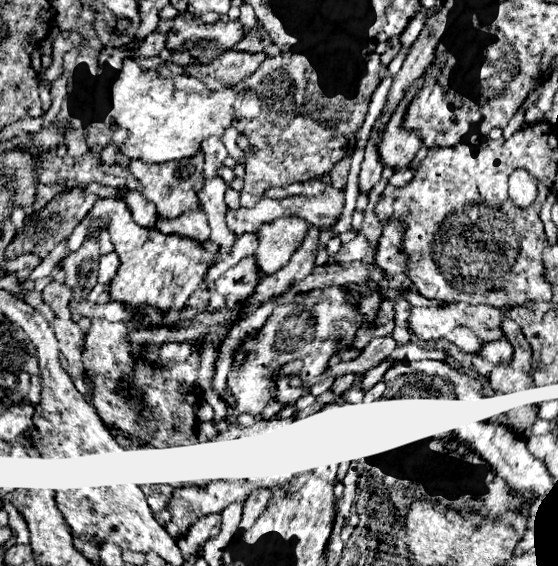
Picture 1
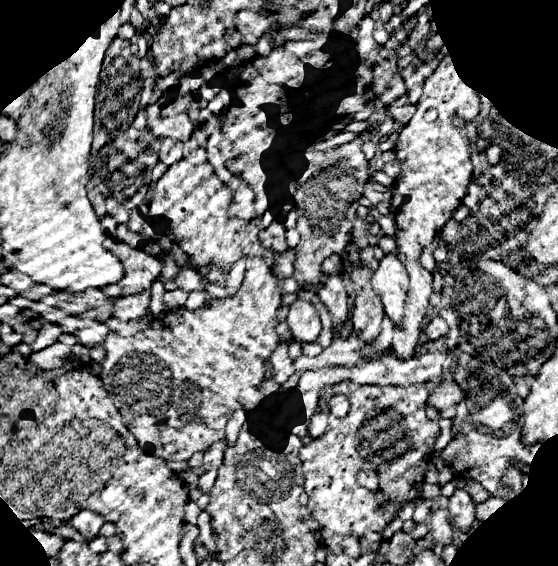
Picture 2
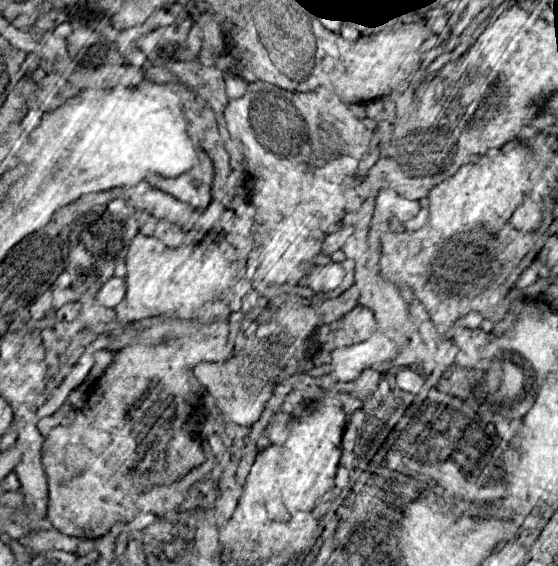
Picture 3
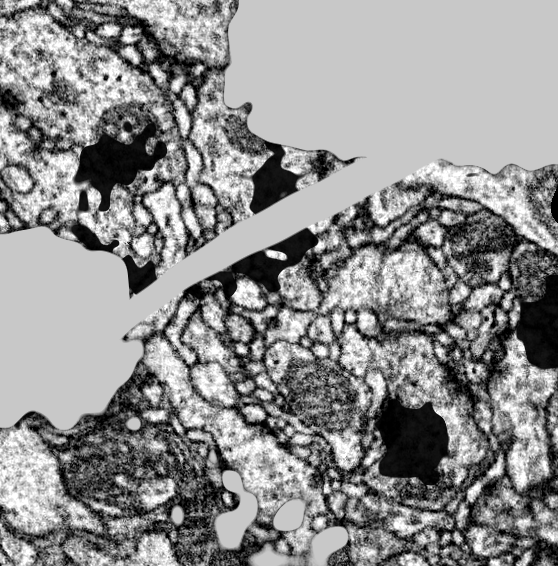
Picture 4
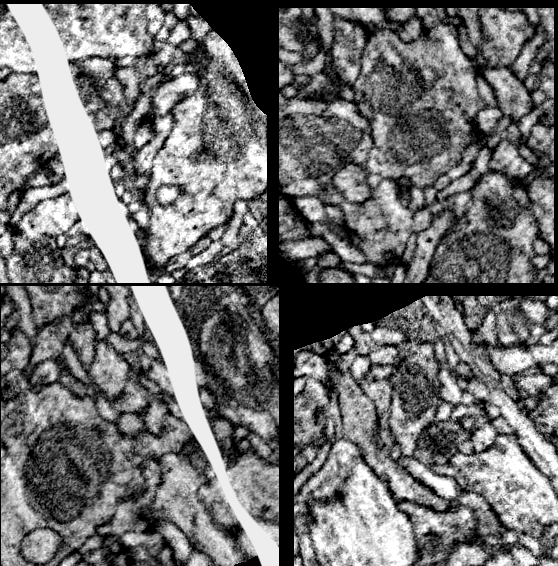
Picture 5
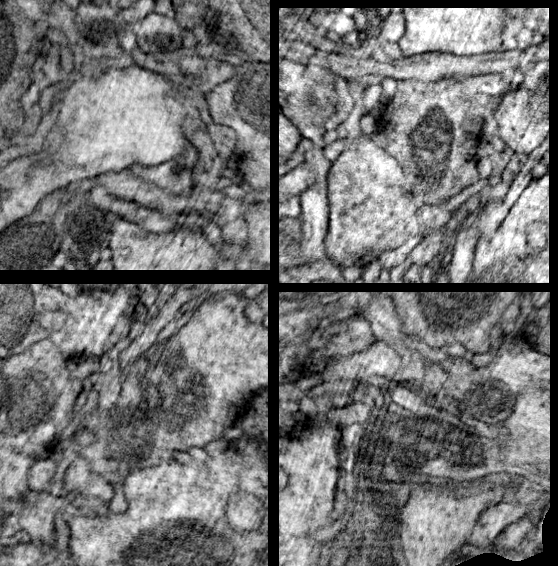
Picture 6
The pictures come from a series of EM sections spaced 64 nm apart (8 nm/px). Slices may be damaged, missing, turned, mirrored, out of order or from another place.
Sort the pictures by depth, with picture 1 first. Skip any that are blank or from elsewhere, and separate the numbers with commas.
1, 5, 6, 3, 2, 4

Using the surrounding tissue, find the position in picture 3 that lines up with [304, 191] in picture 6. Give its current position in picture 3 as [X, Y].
[19, 465]

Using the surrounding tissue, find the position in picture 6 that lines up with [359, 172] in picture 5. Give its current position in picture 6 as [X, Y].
[46, 329]

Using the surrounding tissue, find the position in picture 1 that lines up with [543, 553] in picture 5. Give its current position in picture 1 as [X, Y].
[234, 258]

